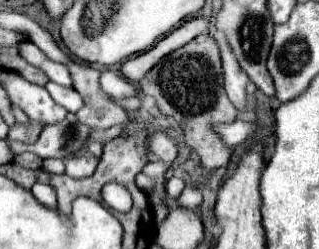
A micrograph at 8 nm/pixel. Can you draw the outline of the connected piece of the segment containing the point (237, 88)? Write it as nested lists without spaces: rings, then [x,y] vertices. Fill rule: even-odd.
[[[217,38],[219,50],[221,50],[221,64],[223,64],[223,76],[225,76],[225,92],[229,100],[235,104],[237,110],[247,108],[247,94],[245,94],[245,84],[249,82],[247,74],[241,70],[235,54],[231,52],[229,44],[225,38]]]

